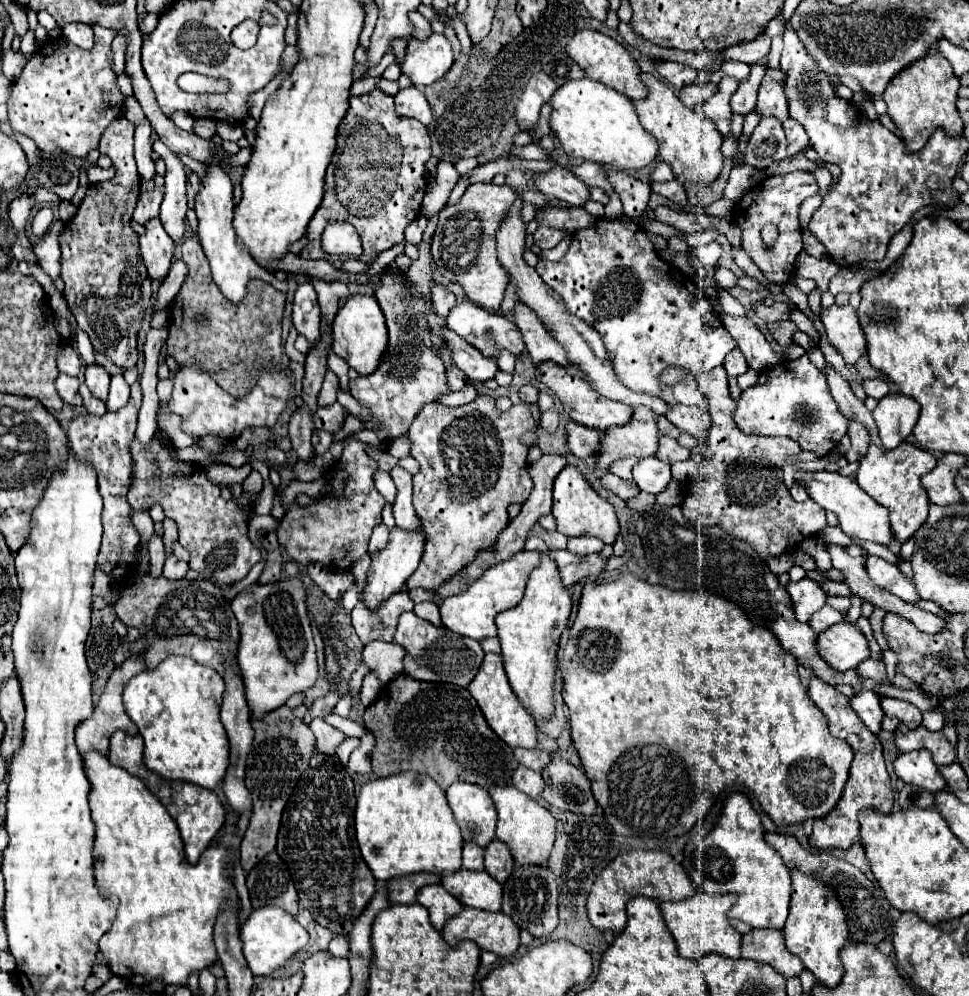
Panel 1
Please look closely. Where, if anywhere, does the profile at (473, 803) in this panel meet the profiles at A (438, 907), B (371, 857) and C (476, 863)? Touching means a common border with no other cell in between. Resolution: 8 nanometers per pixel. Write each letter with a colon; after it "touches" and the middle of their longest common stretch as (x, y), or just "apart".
A: apart
B: touches (454, 817)
C: touches (474, 843)

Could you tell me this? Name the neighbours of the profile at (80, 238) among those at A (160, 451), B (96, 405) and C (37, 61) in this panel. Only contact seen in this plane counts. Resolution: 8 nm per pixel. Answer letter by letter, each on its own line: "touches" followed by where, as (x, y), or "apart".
A: apart
B: apart
C: touches (105, 129)

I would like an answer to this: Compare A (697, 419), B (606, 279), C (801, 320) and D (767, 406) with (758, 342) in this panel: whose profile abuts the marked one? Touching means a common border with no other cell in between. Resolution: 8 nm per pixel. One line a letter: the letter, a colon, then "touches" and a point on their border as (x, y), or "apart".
A: apart
B: touches (728, 332)
C: apart
D: touches (772, 366)

